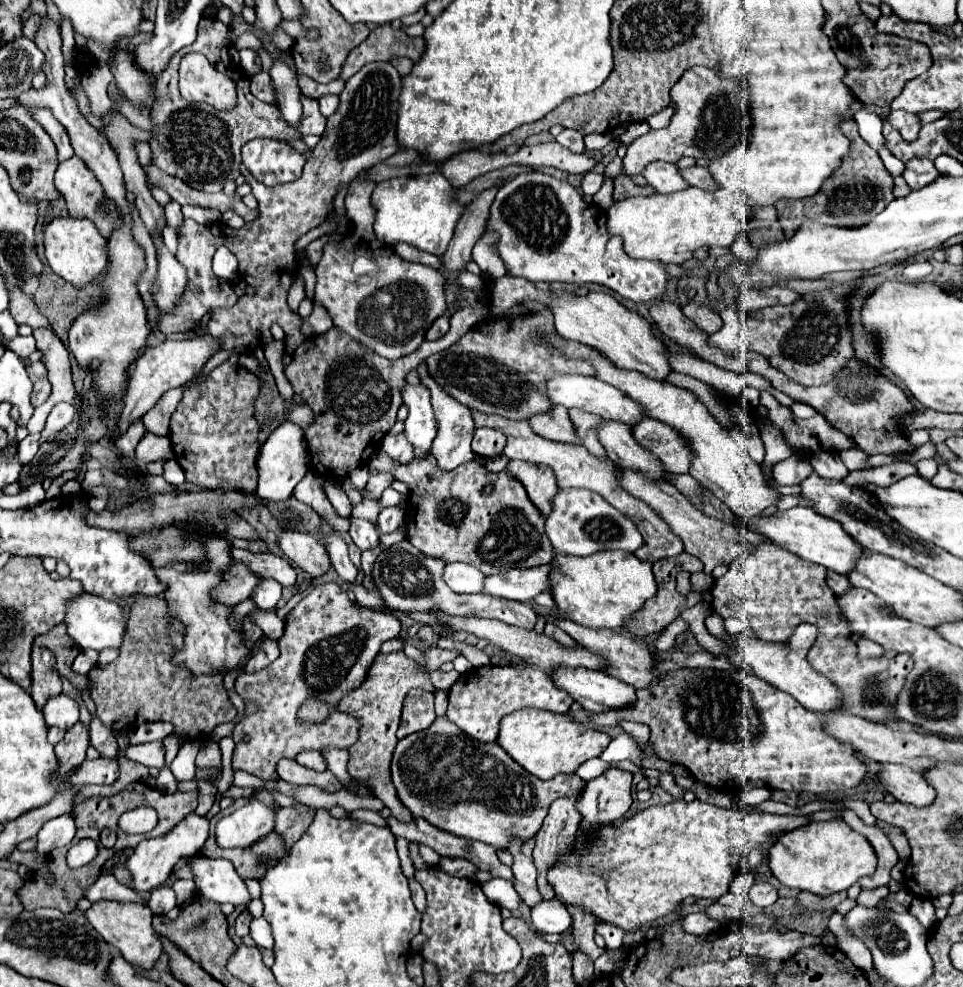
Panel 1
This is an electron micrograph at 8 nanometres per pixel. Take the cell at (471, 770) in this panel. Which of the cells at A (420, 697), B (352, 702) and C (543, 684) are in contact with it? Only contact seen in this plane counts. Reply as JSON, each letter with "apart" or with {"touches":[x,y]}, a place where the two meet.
{"A":{"touches":[419,731]},"B":{"touches":[394,783]},"C":{"touches":[467,733]}}

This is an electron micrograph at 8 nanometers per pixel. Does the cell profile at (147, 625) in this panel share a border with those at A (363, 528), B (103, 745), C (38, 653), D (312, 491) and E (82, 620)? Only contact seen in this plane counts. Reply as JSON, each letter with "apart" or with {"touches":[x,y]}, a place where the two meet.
{"A":"apart","B":{"touches":[105,724]},"C":"apart","D":"apart","E":{"touches":[124,635]}}

